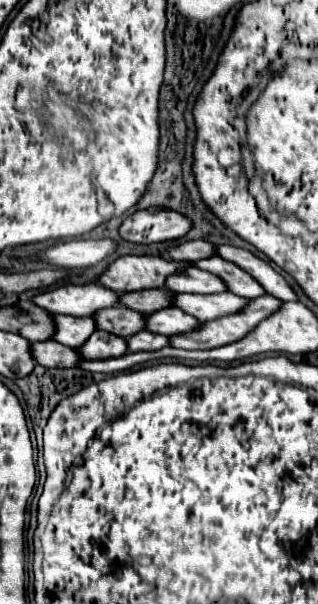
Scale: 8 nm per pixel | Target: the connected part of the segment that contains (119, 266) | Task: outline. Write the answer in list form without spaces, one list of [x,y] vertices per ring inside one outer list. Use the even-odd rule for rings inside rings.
[[[122,255],[102,271],[98,283],[116,293],[160,289],[168,275],[186,265],[190,263],[176,263],[156,255]]]

